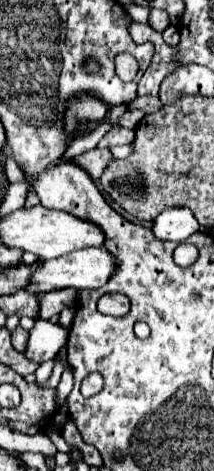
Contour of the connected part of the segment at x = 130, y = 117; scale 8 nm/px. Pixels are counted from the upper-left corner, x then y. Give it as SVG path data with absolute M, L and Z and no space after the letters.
M139 110L125 112L125 114L121 116L119 124L121 124L121 126L127 126L127 128L135 128L135 126L139 124L139 120L141 120L141 118L143 118L143 112L139 112Z

